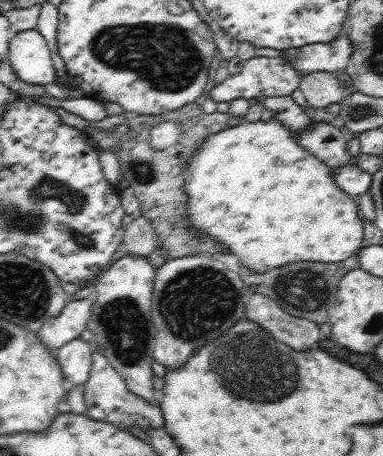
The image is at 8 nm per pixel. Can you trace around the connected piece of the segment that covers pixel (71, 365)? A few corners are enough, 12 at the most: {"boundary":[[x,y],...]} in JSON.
{"boundary":[[73,338],[59,348],[59,362],[73,382],[91,370],[91,340]]}

